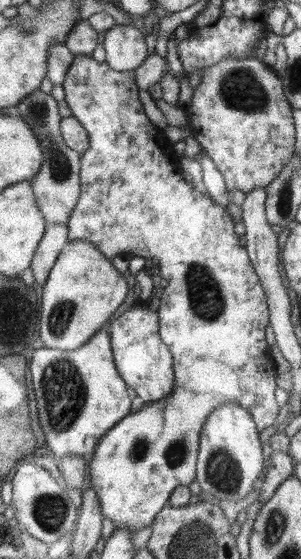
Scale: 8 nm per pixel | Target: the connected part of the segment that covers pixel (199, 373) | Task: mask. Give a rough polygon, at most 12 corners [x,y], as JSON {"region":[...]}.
{"region":[[76,55],[70,241],[159,261],[173,393],[88,458],[115,529],[196,479],[224,403],[277,421],[237,223],[185,181],[134,70]]}

